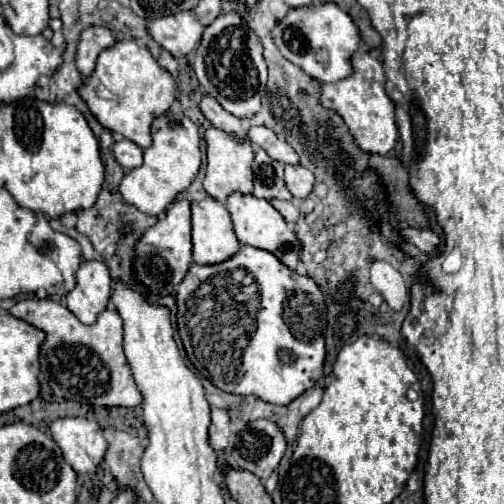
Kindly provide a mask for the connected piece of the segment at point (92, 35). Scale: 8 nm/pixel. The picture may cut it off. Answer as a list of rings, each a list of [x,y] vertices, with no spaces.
[[[88,26],[82,30],[80,40],[78,40],[78,52],[76,52],[76,68],[80,70],[82,76],[90,76],[98,54],[112,46],[116,40],[112,38],[110,30],[104,26]]]

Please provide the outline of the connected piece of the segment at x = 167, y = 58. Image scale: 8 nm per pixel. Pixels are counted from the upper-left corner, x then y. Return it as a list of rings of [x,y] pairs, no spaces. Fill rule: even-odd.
[[[162,50],[158,64],[160,64],[162,68],[166,68],[174,78],[178,78],[178,62],[172,58],[172,54],[168,54],[168,52],[164,52],[164,50]]]

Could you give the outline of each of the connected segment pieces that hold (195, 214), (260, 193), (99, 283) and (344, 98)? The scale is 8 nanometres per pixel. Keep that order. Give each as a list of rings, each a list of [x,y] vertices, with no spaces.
[[[212,196],[192,202],[192,246],[196,264],[218,264],[240,250],[226,206]]]
[[[256,148],[254,158],[254,196],[258,198],[280,198],[280,200],[292,200],[290,190],[284,184],[284,164],[272,160],[262,148]]]
[[[82,262],[76,270],[76,286],[66,294],[68,310],[84,324],[92,324],[110,300],[112,280],[104,262]]]
[[[364,50],[352,54],[350,62],[354,72],[348,78],[320,86],[320,104],[342,116],[344,124],[348,126],[360,150],[374,154],[388,154],[398,140],[398,128],[394,120],[394,102],[384,92],[386,76],[382,64]]]

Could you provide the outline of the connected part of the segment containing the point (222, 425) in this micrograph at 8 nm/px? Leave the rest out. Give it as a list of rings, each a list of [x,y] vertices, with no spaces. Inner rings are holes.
[[[212,408],[212,424],[208,428],[208,442],[216,450],[216,456],[222,456],[228,448],[228,436],[230,436],[230,418],[226,410]]]

